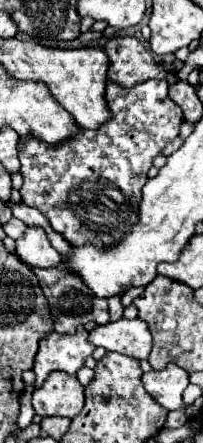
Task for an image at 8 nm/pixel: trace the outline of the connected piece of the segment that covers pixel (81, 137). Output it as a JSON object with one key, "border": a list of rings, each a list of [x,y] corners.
{"border":[[[106,80],[106,104],[112,118],[96,130],[80,128],[78,134],[60,144],[46,144],[34,136],[24,136],[18,144],[20,174],[24,178],[20,188],[22,202],[38,208],[48,218],[52,230],[62,234],[64,240],[74,246],[84,246],[84,242],[112,246],[112,242],[120,242],[120,238],[124,238],[128,226],[136,222],[136,206],[140,202],[142,186],[148,180],[146,172],[150,170],[154,156],[158,156],[160,150],[178,136],[182,124],[182,110],[168,98],[166,80],[148,80],[134,88],[124,88]]]}

